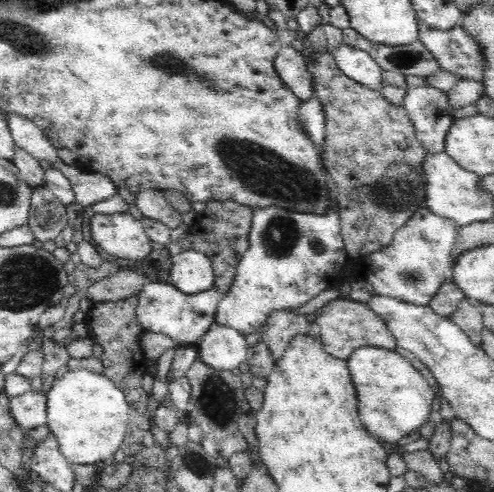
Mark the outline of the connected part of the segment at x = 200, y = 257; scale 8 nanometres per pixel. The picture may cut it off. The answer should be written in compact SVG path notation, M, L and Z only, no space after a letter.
M186 250L171 256L169 277L184 294L196 294L215 288L215 272L209 256L197 250Z

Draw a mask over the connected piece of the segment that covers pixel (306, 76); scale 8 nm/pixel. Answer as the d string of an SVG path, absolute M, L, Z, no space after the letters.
M283 46L275 58L275 69L284 84L302 101L314 94L314 81L304 55L292 46Z

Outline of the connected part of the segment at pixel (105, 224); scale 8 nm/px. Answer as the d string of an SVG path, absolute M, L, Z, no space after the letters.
M94 213L91 218L91 237L94 244L120 259L149 258L152 245L141 220L131 213Z

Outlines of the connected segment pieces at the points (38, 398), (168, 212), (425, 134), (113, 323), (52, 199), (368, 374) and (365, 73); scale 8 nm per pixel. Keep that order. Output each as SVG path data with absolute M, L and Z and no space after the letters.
M30 390L10 400L12 417L25 430L45 426L48 419L48 392Z
M160 189L137 193L135 204L142 214L161 220L168 228L178 228L183 223L182 213L168 203Z
M430 85L407 87L406 90L402 104L413 122L417 139L429 153L444 152L453 123L447 93Z
M138 296L128 297L119 301L104 301L93 303L85 315L85 323L91 331L94 342L103 347L101 362L104 365L103 375L110 378L118 386L130 402L130 418L127 422L127 432L121 449L129 461L143 450L143 438L148 434L150 418L148 413L148 399L150 394L142 390L141 379L146 374L146 358L140 345L140 338L145 330L138 322L136 309Z
M45 184L33 187L28 224L35 239L42 243L54 240L68 224L66 205L62 204Z
M365 346L353 350L353 353L347 358L347 364L354 380L354 385L358 390L358 414L370 436L378 439L380 442L398 444L398 441L410 433L419 431L428 420L431 414L432 404L435 400L434 390L430 384L421 376L411 363L395 350L378 348L377 346Z
M342 43L332 49L338 68L352 80L369 86L374 90L380 90L384 84L380 82L382 72L380 65L368 54L368 52Z

